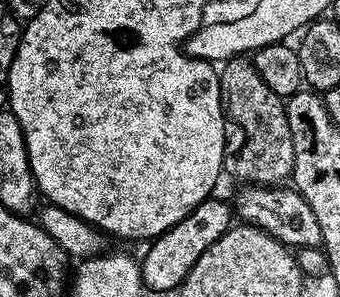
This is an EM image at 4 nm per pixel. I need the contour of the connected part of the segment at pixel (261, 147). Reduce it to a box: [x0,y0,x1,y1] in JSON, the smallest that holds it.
[219,56,295,187]

